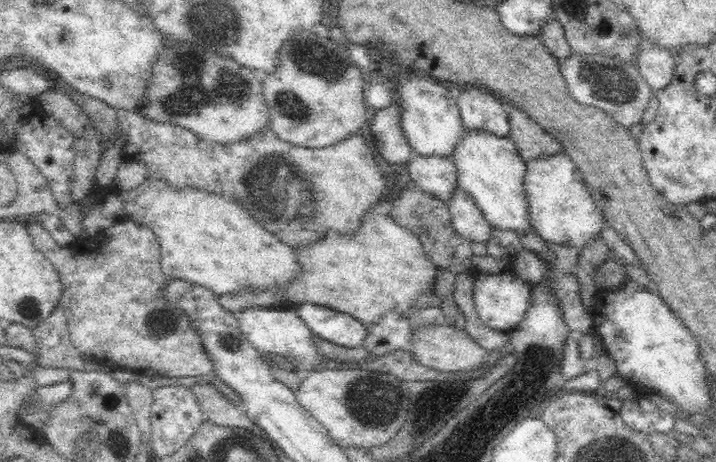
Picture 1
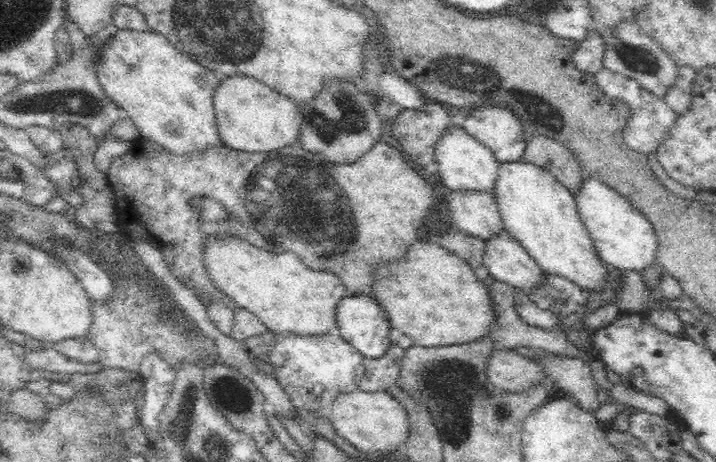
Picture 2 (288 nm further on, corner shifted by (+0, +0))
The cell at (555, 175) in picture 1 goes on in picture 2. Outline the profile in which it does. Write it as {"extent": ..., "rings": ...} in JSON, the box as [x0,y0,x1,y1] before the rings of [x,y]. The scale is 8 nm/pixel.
{"extent":[574,176,660,272],"rings":[[[586,176],[582,190],[576,192],[574,196],[578,204],[578,214],[586,230],[590,232],[592,242],[596,242],[598,258],[606,266],[612,264],[622,272],[644,272],[656,266],[660,252],[656,226],[632,202],[628,202],[628,198],[612,190],[612,186],[606,186],[590,176]]]}

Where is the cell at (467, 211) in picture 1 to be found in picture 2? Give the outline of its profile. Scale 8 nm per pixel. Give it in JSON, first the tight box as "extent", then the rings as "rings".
{"extent":[486,230,546,296],"rings":[[[506,230],[486,242],[486,268],[496,280],[520,288],[526,296],[530,294],[530,290],[542,284],[546,272]]]}

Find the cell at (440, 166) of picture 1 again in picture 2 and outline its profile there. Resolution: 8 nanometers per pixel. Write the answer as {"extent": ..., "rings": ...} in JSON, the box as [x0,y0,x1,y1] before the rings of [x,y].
{"extent":[448,192,506,240],"rings":[[[452,192],[448,208],[456,228],[468,236],[490,240],[506,230],[494,196],[482,192]]]}

